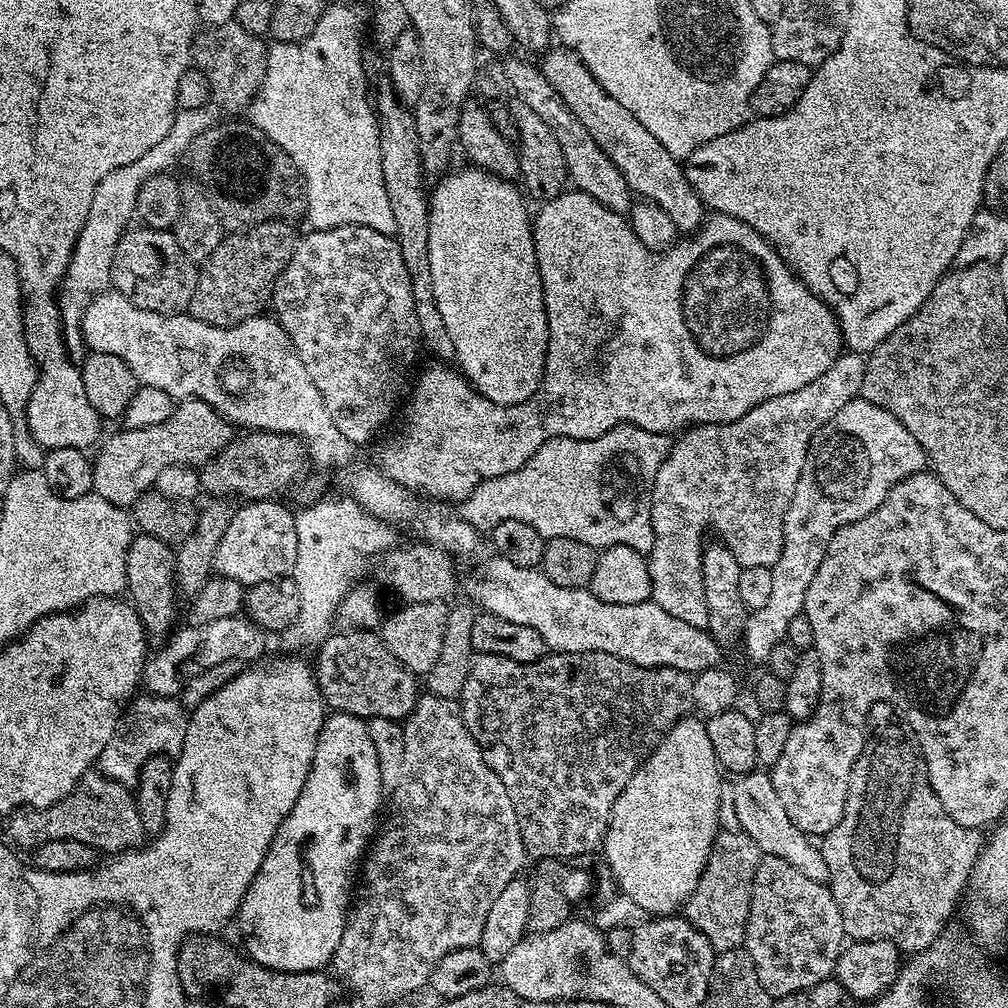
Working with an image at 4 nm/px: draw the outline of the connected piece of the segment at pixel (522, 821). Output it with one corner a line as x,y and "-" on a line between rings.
552,652
538,662
523,664
510,658
502,658
494,654
473,655
470,670
466,678
466,686
462,686
458,697
461,716
473,735
475,742
482,750
482,758
486,758
486,766
498,774
502,786
506,786
506,794
510,794
510,802
514,806
514,814
518,814
518,826
522,834
525,853
529,857
537,856
540,860
568,860
580,855
590,855
603,845
604,835
610,822
610,814
614,810
614,802
618,802
618,794
626,790
626,782
634,778
641,764
656,751
662,738
683,717
693,711
694,686
692,676
682,670
673,668
639,668
629,660
618,658
605,652

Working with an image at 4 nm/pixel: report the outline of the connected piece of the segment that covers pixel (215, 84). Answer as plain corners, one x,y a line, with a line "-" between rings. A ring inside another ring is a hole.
235,22
205,27
193,39
192,60
208,80
208,91
213,101
217,100
232,112
251,105
266,74
268,48
264,42
261,37
250,34
250,30
242,30
242,26

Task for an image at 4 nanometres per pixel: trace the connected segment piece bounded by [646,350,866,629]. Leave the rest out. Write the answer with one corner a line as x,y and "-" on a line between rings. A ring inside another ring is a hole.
845,351
836,359
834,366
826,370
826,374
818,374
818,378
814,378
814,382
806,382
802,390
790,390
790,394
782,394
776,398
776,452
750,450
752,444
760,448
760,444
766,442
760,440
758,434
754,436
746,428
742,428
737,420
729,424
697,424
675,437
668,449
667,458
654,478
650,497
654,542
652,549
646,553
648,577
652,583
650,599
662,606
666,614
674,614
674,618
682,618
682,622
690,622
690,626
695,628
707,629
708,615
706,594
702,594
700,554
706,543
704,531
708,527
712,527
720,535
717,537
731,550
734,558
738,558
741,568
771,568
778,562
784,545
786,510
790,506
790,498
794,498
794,486
798,486
800,471
806,462
808,443
827,420
834,418
834,414
838,414
842,406
846,406
846,402
860,396
865,363
865,357
861,353

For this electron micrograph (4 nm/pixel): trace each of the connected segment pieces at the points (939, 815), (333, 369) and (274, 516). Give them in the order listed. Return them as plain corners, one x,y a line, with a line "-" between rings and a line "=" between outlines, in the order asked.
875,704
868,712
869,733
864,742
862,754
854,762
854,770
850,774
850,786
846,794
846,806
842,814
842,822
830,830
819,845
822,858
826,858
826,866
830,870
828,884
834,894
834,902
838,902
838,914
842,914
842,926
844,935
849,941
858,940
889,940
894,942
894,946
904,954
915,954
924,952
930,945
941,939
944,927
948,924
948,919
952,916
952,911
956,908
956,903
961,903
965,895
968,882
972,879
972,871
976,865
976,860
980,856
986,843
986,836
981,829
958,826
950,814
946,814
946,806
938,800
938,794
934,794
934,786
930,786
930,778
926,770
924,756
920,753
920,744
916,741
916,735
912,732
912,727
904,719
899,708
892,704
=
347,224
330,230
312,230
309,233
309,236
301,235
297,239
294,254
286,270
282,270
272,291
270,308
274,313
274,319
284,327
286,334
292,339
298,358
302,358
302,366
306,366
306,374
310,374
310,382
318,386
318,394
322,394
322,402
326,402
326,410
330,410
330,418
334,418
334,426
338,426
338,430
346,434
351,444
360,446
366,443
395,412
397,415
409,391
410,381
414,376
412,367
416,364
416,347
419,349
422,344
418,314
414,310
414,290
410,286
410,274
406,274
406,262
402,262
402,250
396,245
393,237
378,234
378,230
370,230
370,226
358,226
357,224
=
279,499
253,500
241,503
233,511
230,526
218,542
213,569
226,578
234,578
240,584
251,586
258,582
270,582
291,577
294,562
298,562
298,526
296,512

